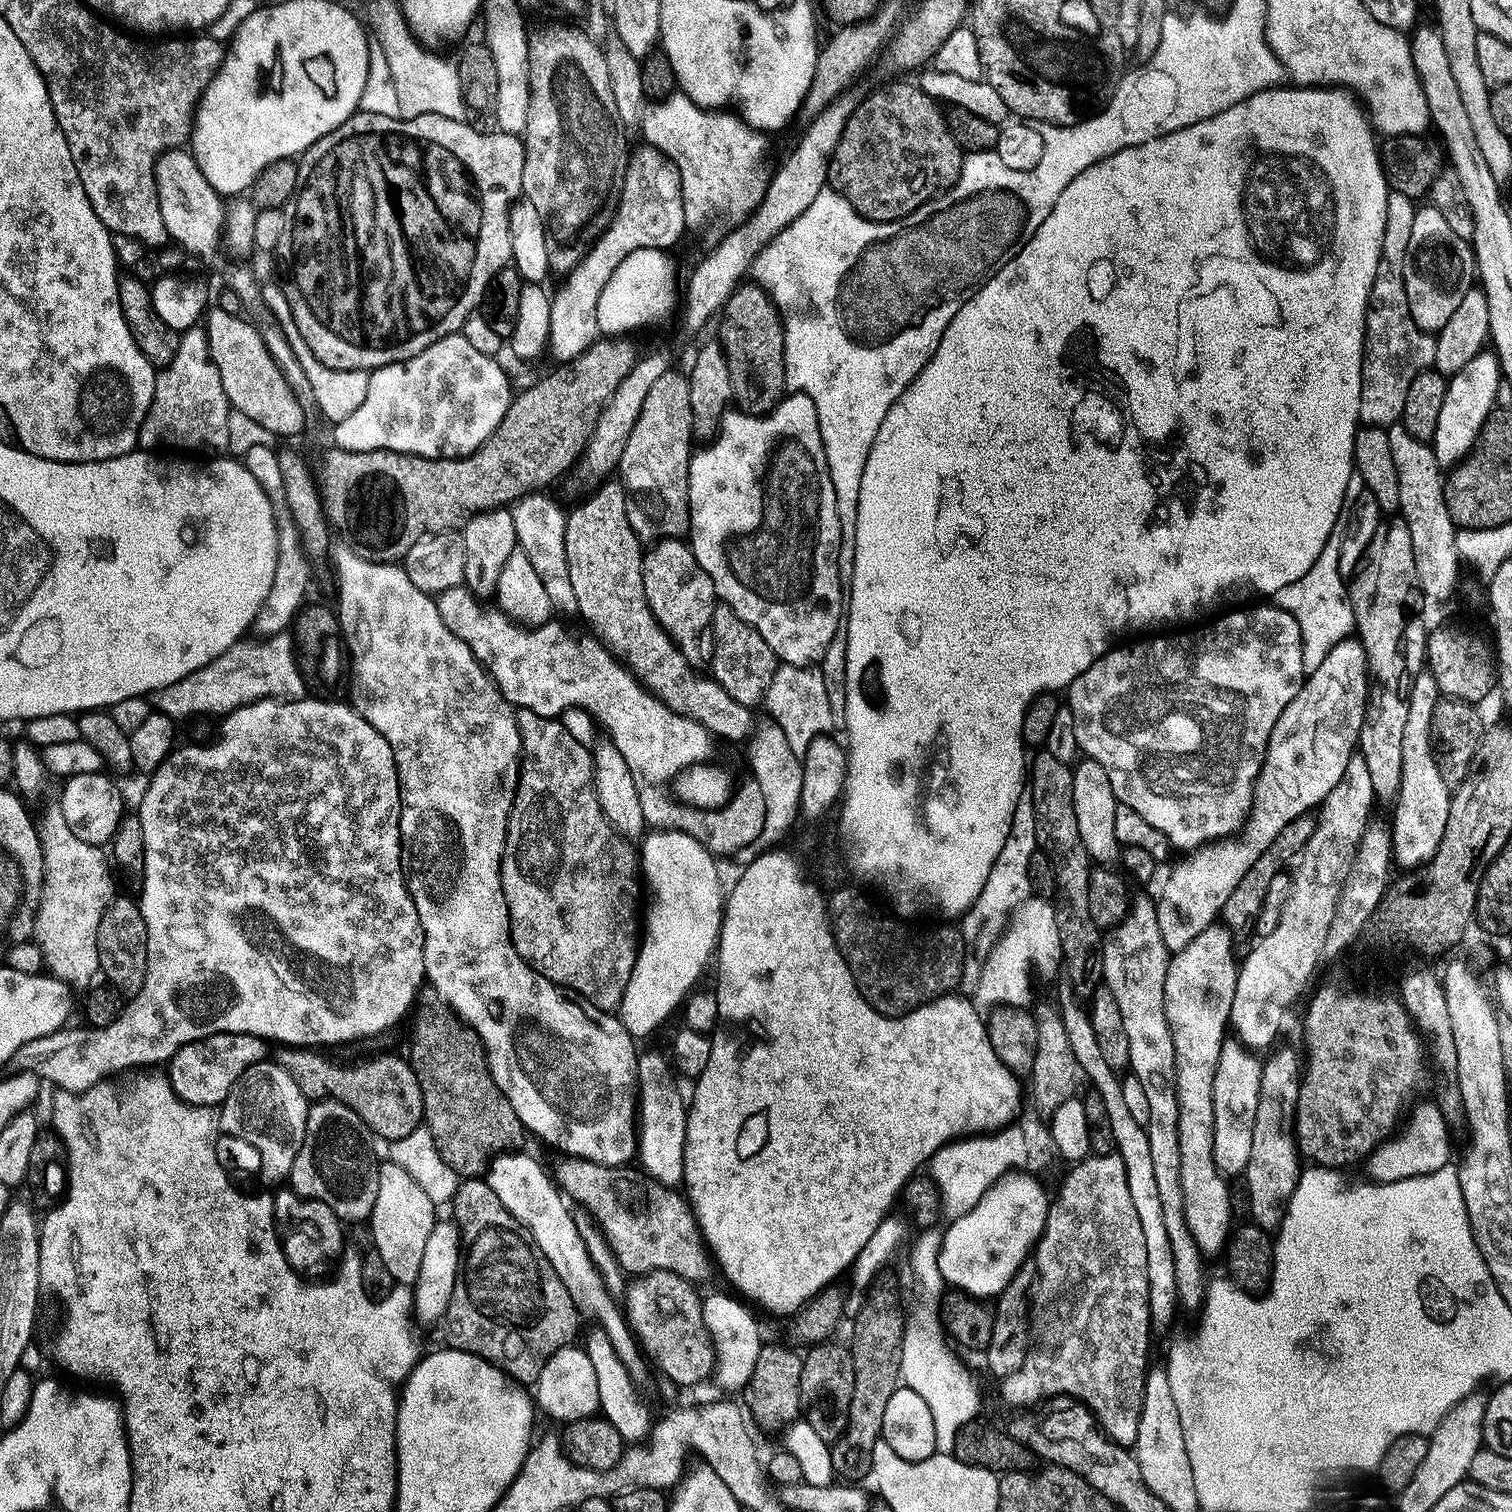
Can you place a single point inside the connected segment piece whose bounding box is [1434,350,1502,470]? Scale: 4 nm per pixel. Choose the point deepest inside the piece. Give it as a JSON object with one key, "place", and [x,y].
{"place":[1473,394]}

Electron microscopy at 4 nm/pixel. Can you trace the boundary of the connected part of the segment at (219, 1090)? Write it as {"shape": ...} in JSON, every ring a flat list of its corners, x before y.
{"shape":[[218,1034,188,1044,180,1048,169,1063,168,1077,172,1090,191,1108,219,1109,228,1103,228,1096,242,1078,242,1074,246,1074,250,1066,265,1063,269,1059,268,1048,269,1041,261,1036,246,1034]]}

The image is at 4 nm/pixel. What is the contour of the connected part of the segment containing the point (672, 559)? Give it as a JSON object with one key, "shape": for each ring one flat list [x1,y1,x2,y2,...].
{"shape":[[683,539,661,540,645,555,644,589,654,618,689,660,699,661,700,643,709,635,718,605,716,587]]}

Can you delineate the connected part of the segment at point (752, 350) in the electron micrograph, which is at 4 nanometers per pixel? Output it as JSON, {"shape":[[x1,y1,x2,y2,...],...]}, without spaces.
{"shape":[[745,283,729,298,719,324,719,339,723,343,734,382,735,403,749,414,774,411,786,396,784,317,776,309,776,303,759,284]]}

